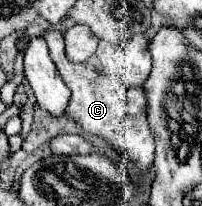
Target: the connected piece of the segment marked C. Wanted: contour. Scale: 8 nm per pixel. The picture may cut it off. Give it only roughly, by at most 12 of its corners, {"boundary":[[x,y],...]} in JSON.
{"boundary":[[42,37],[72,91],[66,115],[120,147],[140,169],[154,161],[144,89],[122,87]]}

